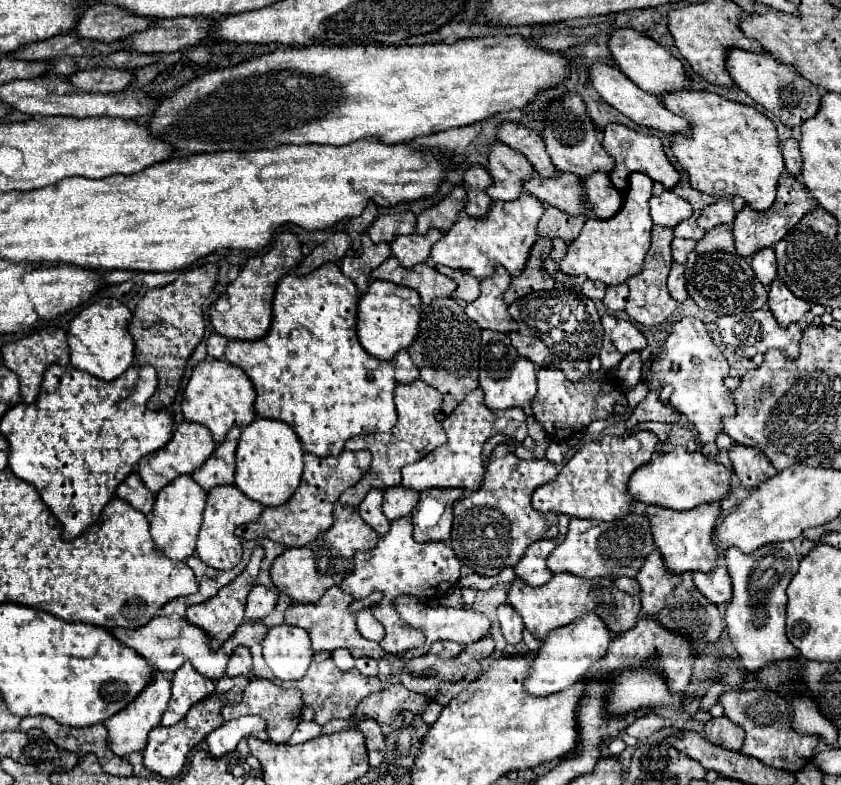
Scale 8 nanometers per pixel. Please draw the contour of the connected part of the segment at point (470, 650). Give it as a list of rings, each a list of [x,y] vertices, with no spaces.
[[[486,636],[486,638],[482,638],[482,640],[472,642],[472,644],[468,644],[468,646],[466,646],[466,648],[464,648],[464,652],[462,652],[460,662],[474,662],[474,660],[482,662],[484,658],[492,656],[492,652],[494,652],[494,650],[496,650],[496,648],[494,648],[494,640],[492,640],[490,636]]]

